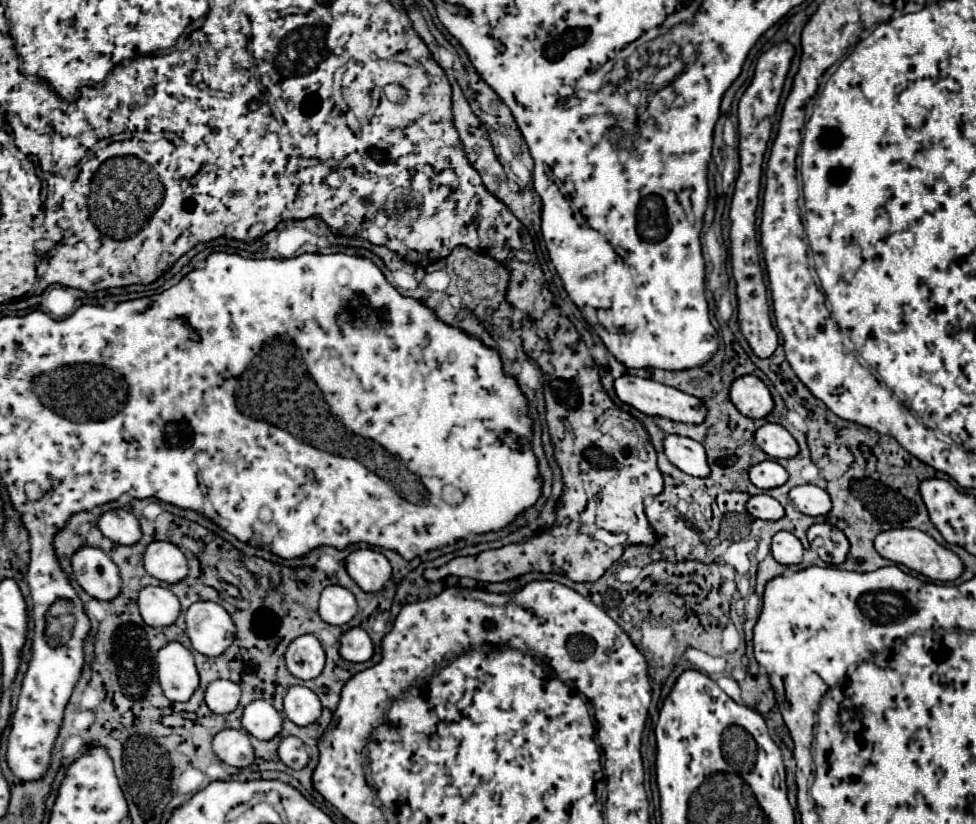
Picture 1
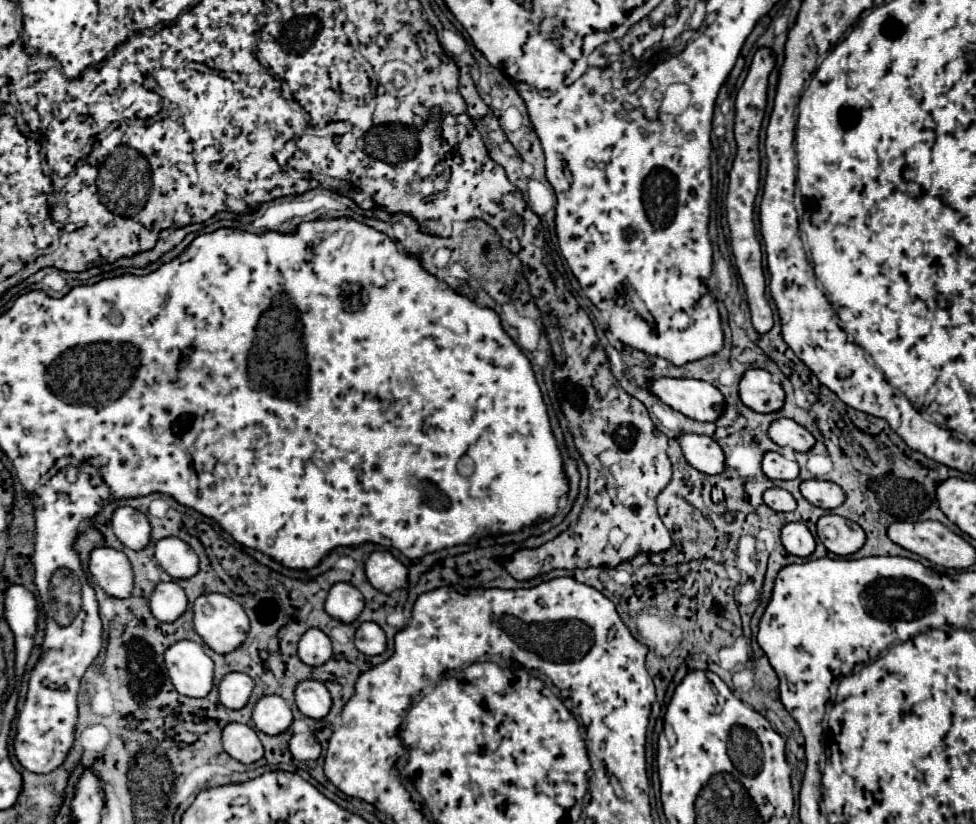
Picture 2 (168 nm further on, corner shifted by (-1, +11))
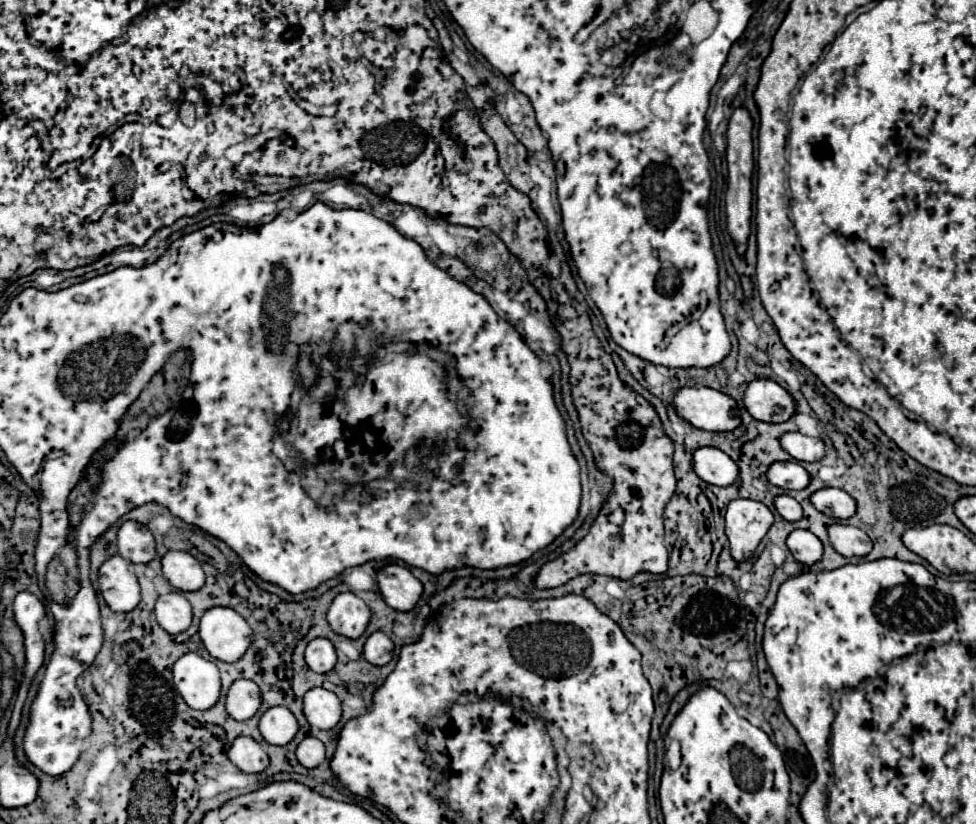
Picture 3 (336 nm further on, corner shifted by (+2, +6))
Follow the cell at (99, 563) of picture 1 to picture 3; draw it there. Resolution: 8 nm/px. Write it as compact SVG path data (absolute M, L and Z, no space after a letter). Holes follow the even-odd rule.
M115 555L115 557L107 559L99 567L99 589L101 589L101 595L103 595L105 603L111 607L111 611L131 611L141 601L137 577L129 571L129 563L121 555Z

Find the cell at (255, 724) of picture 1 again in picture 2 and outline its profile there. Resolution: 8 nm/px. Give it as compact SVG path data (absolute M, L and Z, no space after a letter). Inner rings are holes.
M264 696L258 700L254 708L254 724L258 730L262 730L268 736L282 734L290 728L292 724L292 710L280 696Z

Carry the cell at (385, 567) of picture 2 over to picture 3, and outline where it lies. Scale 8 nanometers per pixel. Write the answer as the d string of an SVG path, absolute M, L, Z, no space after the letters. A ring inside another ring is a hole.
M395 563L377 571L377 587L383 601L397 611L411 611L423 591L421 581L415 579L407 567Z

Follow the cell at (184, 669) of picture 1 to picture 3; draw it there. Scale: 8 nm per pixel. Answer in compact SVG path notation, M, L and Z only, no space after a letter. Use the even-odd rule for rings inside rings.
M185 653L175 661L173 681L191 709L211 709L219 699L219 669L197 653Z

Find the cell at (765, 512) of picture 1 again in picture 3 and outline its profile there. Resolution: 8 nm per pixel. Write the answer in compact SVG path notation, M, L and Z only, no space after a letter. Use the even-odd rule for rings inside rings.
M787 495L775 497L775 509L777 509L777 513L779 513L783 519L787 519L787 521L799 521L801 515L803 515L801 505L799 505L793 497L787 497Z

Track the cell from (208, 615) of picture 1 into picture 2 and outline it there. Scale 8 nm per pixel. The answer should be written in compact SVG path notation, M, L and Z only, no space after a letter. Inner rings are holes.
M204 594L194 602L194 628L214 652L228 654L244 644L250 620L232 598Z

